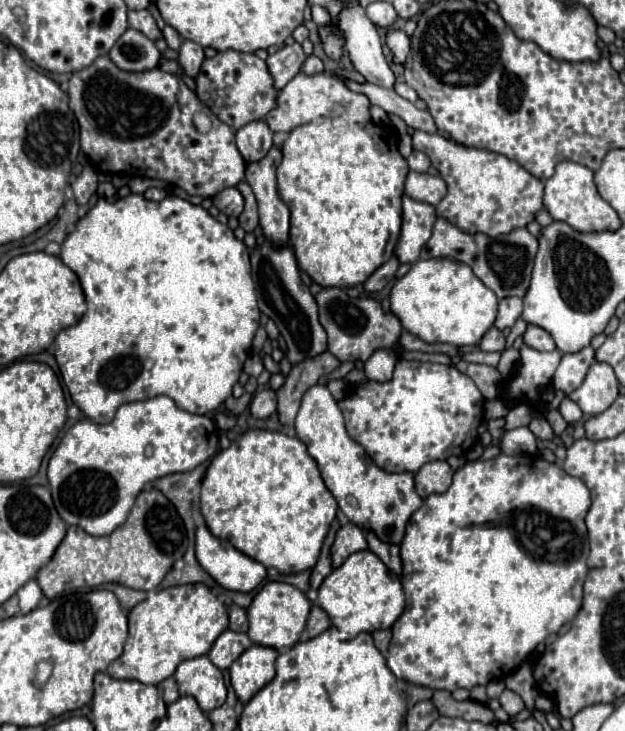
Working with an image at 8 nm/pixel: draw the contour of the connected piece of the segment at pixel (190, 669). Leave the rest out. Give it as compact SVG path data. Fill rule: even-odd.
M207 656L183 660L175 670L175 680L181 696L193 696L203 712L209 712L225 702L227 688L223 674Z

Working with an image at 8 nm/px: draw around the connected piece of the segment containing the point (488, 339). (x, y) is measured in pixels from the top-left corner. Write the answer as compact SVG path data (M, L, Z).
M493 326L479 342L479 350L483 352L501 352L505 348L505 336Z

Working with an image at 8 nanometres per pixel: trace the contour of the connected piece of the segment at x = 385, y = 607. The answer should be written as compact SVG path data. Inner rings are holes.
M361 550L351 554L323 580L317 604L329 614L333 626L339 628L341 638L351 640L359 632L391 628L405 608L405 594L397 574L393 574L371 550Z

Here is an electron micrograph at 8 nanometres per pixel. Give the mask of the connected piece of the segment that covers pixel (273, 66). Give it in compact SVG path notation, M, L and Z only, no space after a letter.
M297 42L283 46L279 52L271 54L265 60L267 62L267 70L269 70L271 78L273 78L273 88L277 92L299 72L303 60L305 60L303 48Z

